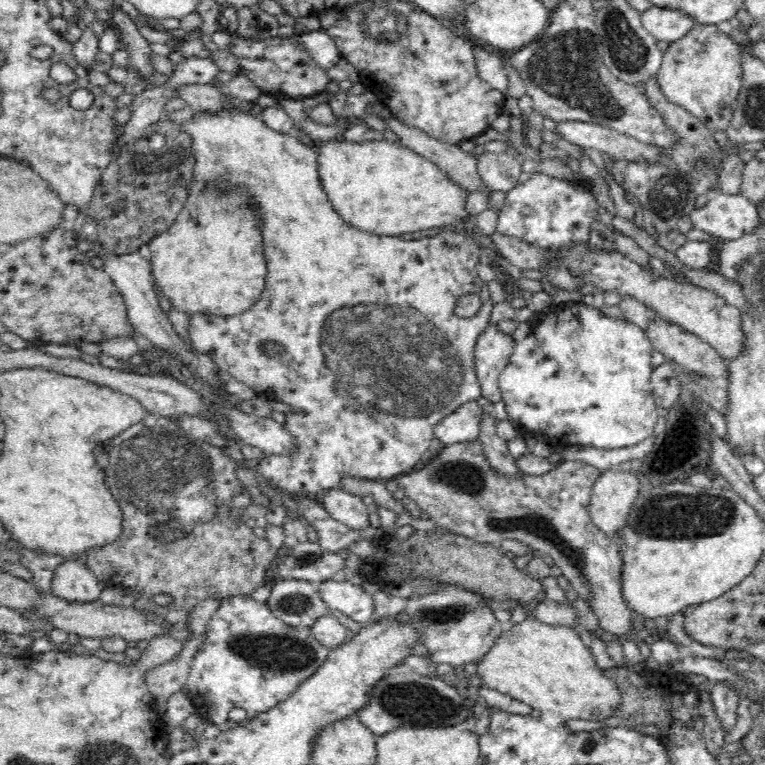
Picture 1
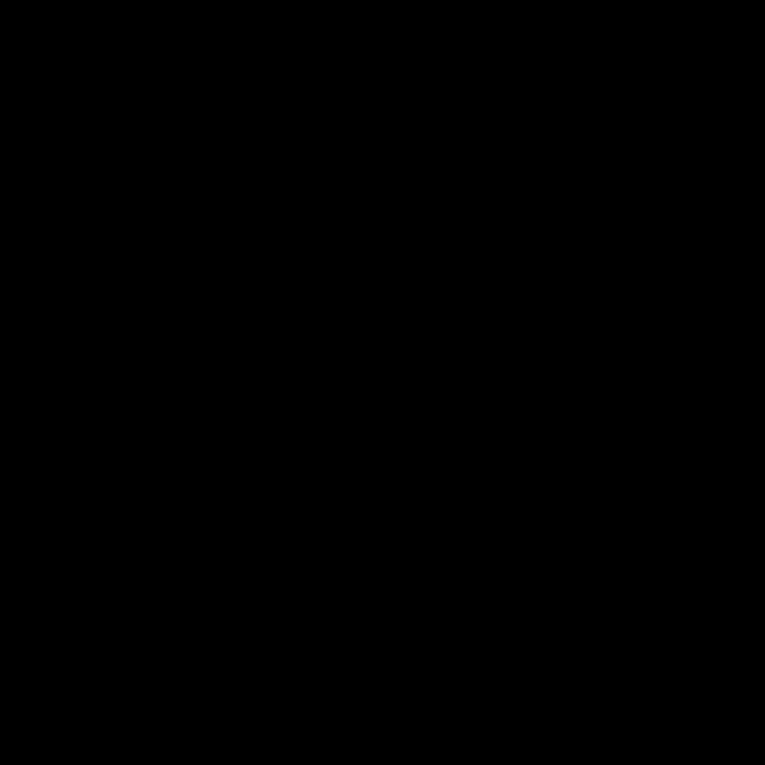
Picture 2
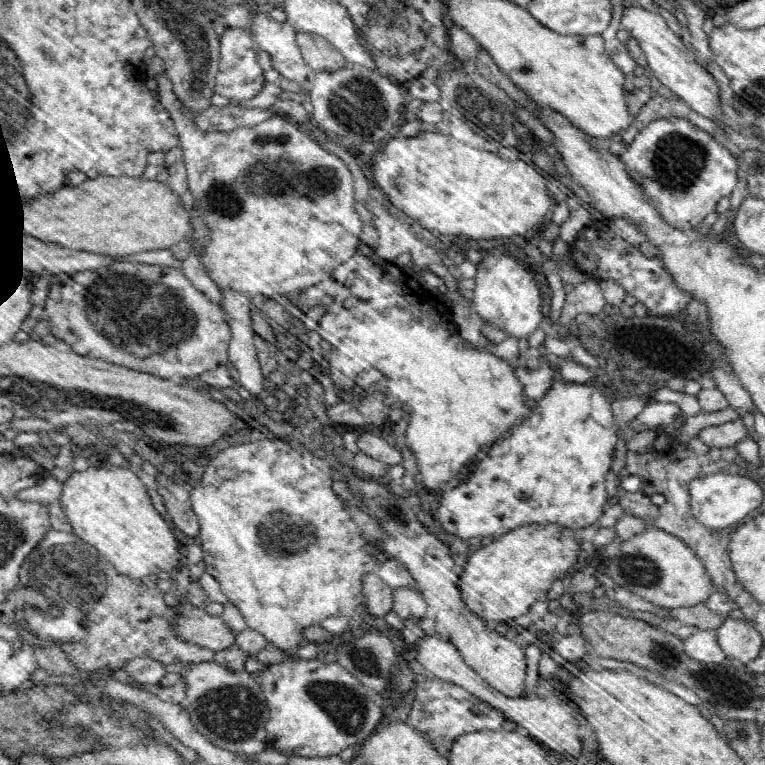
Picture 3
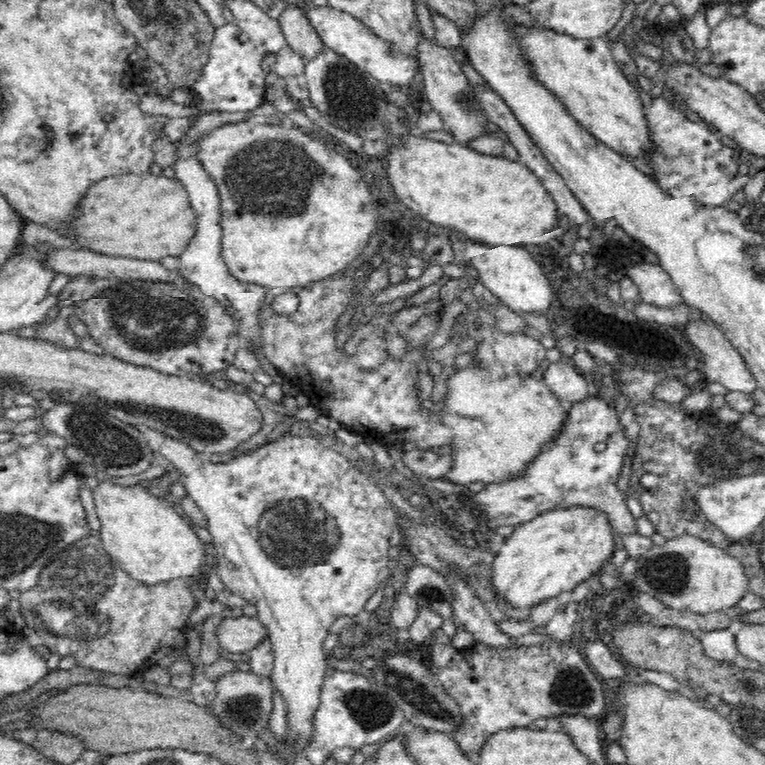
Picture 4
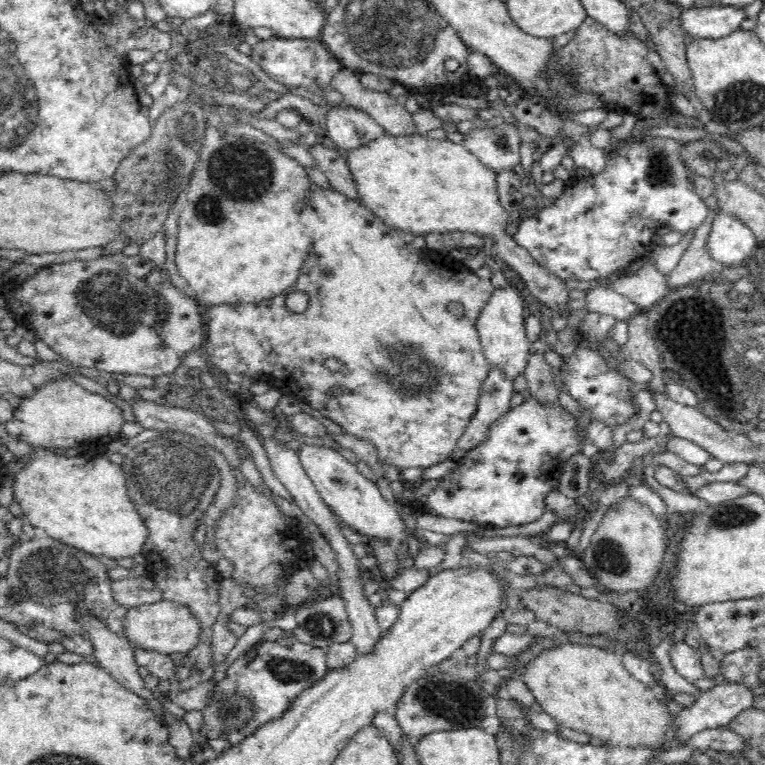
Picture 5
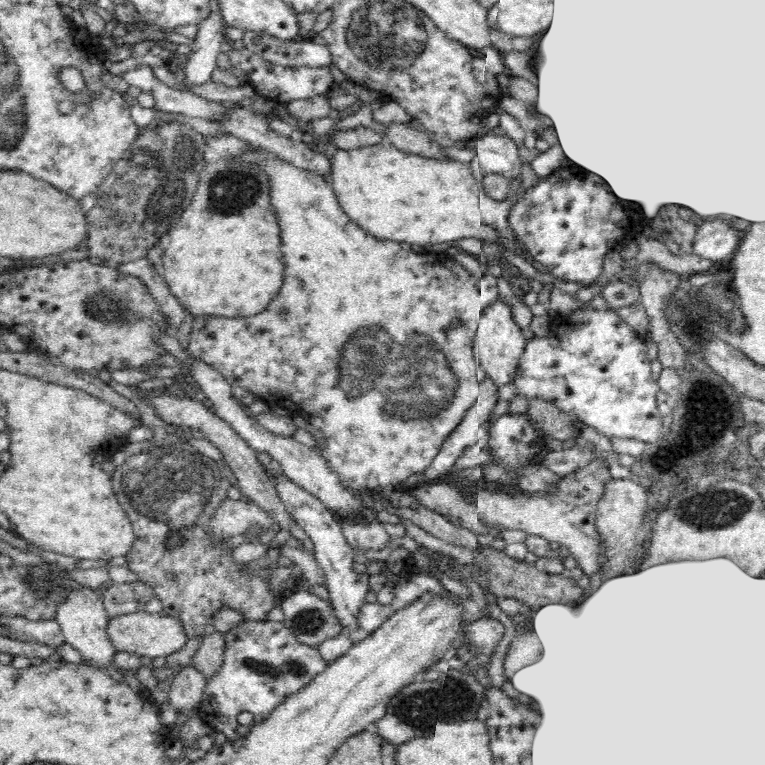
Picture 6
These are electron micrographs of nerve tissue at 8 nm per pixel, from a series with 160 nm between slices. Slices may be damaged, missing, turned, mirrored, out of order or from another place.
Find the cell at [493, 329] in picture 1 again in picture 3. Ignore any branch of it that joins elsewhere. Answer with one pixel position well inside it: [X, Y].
[506, 297]

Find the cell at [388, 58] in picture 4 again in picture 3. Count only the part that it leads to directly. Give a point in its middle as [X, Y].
[308, 11]

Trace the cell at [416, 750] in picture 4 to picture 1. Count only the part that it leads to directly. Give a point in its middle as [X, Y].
[350, 745]

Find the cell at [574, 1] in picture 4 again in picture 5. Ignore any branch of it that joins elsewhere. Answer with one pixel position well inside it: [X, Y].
[542, 6]

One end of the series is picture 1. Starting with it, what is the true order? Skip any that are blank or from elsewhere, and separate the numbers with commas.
1, 6, 5, 3, 4

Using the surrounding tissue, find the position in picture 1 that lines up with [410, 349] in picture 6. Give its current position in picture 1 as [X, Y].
[411, 341]

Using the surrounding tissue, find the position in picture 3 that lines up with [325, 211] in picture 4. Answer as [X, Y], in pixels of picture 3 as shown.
[335, 209]

